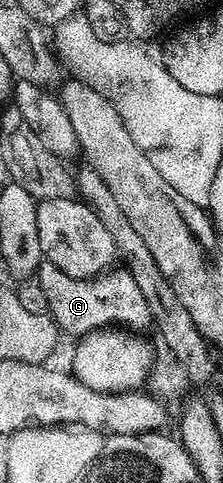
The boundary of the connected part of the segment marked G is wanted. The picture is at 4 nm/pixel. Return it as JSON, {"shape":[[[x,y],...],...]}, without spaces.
{"shape":[[[47,262],[39,265],[39,272],[40,292],[44,295],[45,302],[48,303],[48,308],[46,307],[47,315],[52,317],[52,321],[60,329],[61,333],[68,335],[69,332],[73,338],[79,338],[81,336],[88,336],[92,332],[112,330],[117,326],[124,330],[131,330],[136,334],[143,333],[143,328],[146,328],[146,330],[152,328],[150,306],[143,302],[135,302],[136,304],[132,304],[132,296],[134,300],[134,285],[131,279],[111,280],[111,275],[105,274],[103,276],[93,276],[91,280],[75,280]]]}

